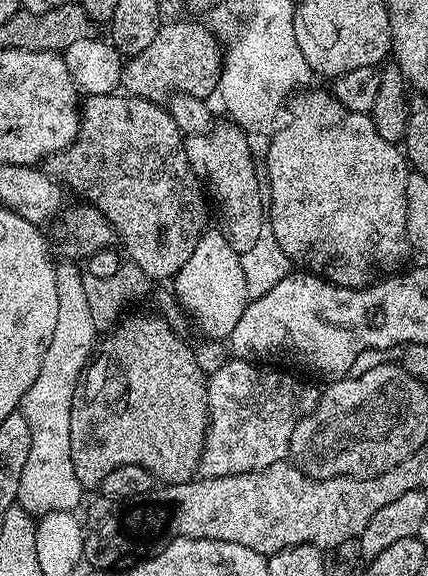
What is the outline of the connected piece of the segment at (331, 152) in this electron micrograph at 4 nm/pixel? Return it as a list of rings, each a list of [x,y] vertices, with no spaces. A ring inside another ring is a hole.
[[[303,90],[290,101],[291,117],[287,125],[276,134],[267,148],[267,172],[265,168],[265,188],[269,193],[269,231],[277,238],[281,250],[291,259],[292,265],[298,266],[304,272],[319,276],[342,288],[367,288],[377,284],[388,276],[396,275],[408,263],[407,252],[407,203],[405,202],[405,186],[409,175],[409,161],[396,145],[389,143],[381,134],[377,134],[377,126],[370,115],[365,112],[350,112],[330,91],[309,92]]]

